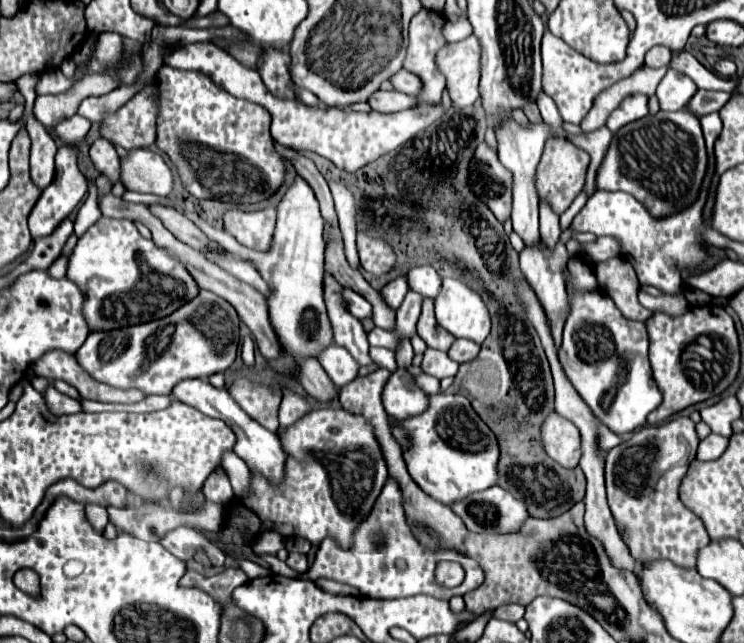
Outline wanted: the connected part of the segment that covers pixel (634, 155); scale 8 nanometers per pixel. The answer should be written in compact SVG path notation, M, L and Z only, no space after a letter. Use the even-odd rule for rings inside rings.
M663 112L629 122L621 126L605 152L597 170L597 188L609 192L627 192L643 202L655 218L675 214L683 206L695 202L695 194L703 184L707 172L707 150L699 118L691 112Z

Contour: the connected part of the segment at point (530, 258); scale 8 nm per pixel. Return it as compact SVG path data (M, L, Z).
M559 242L555 246L555 250L547 250L545 246L535 246L535 248L525 248L521 254L521 272L527 278L531 290L535 290L539 304L543 306L543 312L547 314L547 322L551 322L551 336L555 340L555 346L559 350L561 346L561 330L563 330L563 322L565 322L565 310L567 310L567 292L565 292L565 282L563 282L563 268L569 260L569 254L565 250L565 246Z

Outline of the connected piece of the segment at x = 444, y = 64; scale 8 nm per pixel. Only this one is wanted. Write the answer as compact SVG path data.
M469 36L455 44L445 44L435 60L445 76L447 92L457 108L473 106L479 98L479 42Z

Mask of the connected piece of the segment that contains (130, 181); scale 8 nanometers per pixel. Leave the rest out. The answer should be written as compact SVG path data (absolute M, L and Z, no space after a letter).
M129 150L121 162L121 182L125 190L165 196L173 188L173 172L165 160L151 150Z

